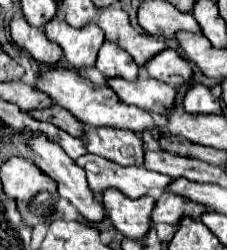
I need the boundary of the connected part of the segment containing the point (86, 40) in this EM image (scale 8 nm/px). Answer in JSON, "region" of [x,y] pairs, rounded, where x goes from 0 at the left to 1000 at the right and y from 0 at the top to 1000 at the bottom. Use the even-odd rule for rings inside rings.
{"region":[[[242,72],[198,104],[198,136],[225,168],[269,184],[313,272],[366,280],[419,264],[427,208],[454,176],[454,120],[436,120],[427,96],[383,104],[383,120],[330,120],[295,104],[286,80]]]}

